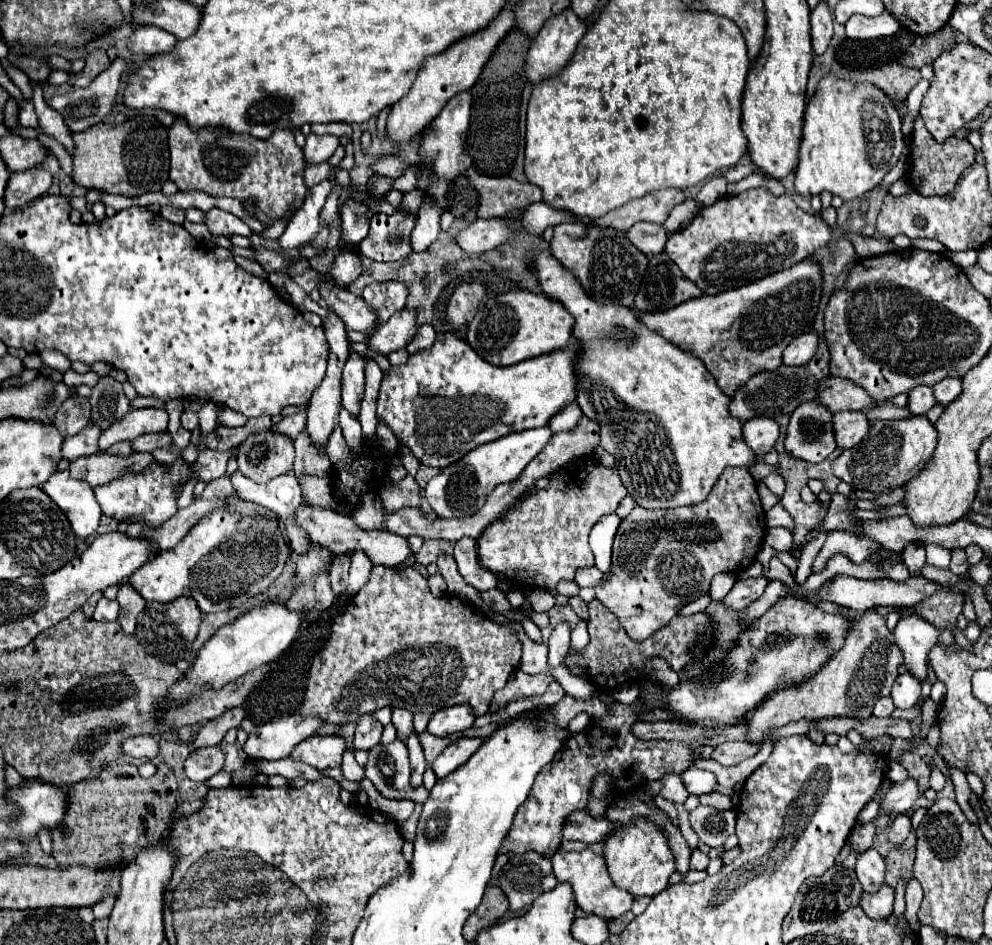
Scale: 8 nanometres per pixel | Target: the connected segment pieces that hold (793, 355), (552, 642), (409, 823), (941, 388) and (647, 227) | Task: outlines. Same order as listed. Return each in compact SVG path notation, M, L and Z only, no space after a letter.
M815 330L805 332L787 346L787 350L783 352L783 362L789 366L803 366L815 356L817 346L819 346L819 334Z
M561 620L553 628L553 632L551 632L549 640L547 640L547 646L549 646L549 664L551 666L559 666L563 662L563 654L567 654L569 644L571 644L571 626L569 626L569 622Z
M421 804L415 806L415 812L413 812L413 816L409 820L399 822L399 830L401 830L403 838L409 840L409 842L415 840L415 826L417 826L417 820L419 820L419 810L421 810Z
M943 378L943 382L937 382L933 386L933 394L939 404L947 406L961 394L961 378Z
M641 222L631 226L631 230L627 230L625 236L633 242L635 248L639 248L647 256L663 252L667 242L667 232L661 228L661 224L651 224L651 222Z

